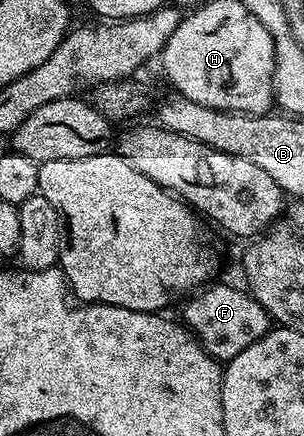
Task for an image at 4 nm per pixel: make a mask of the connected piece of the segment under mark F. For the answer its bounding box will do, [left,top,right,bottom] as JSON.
[182,284,273,363]

